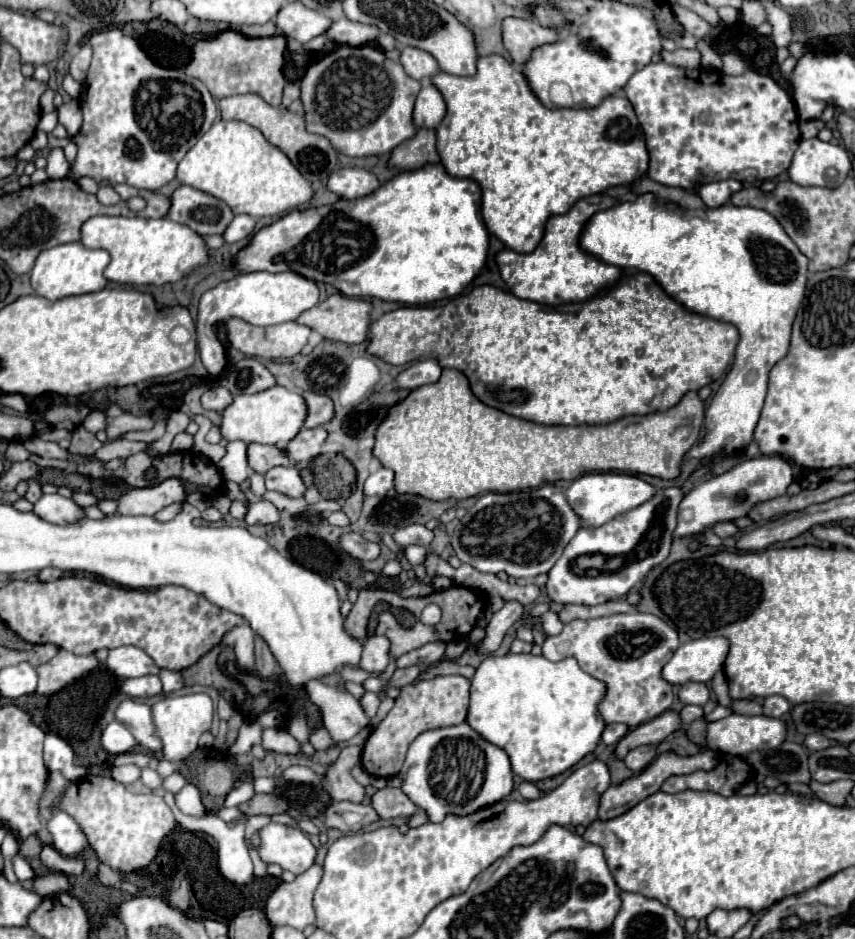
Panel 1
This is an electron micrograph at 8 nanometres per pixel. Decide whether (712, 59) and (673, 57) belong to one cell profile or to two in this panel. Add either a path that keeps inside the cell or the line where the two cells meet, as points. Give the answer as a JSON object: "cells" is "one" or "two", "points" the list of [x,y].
{"cells":"two","points":[[696,49],[701,53],[701,67]]}

